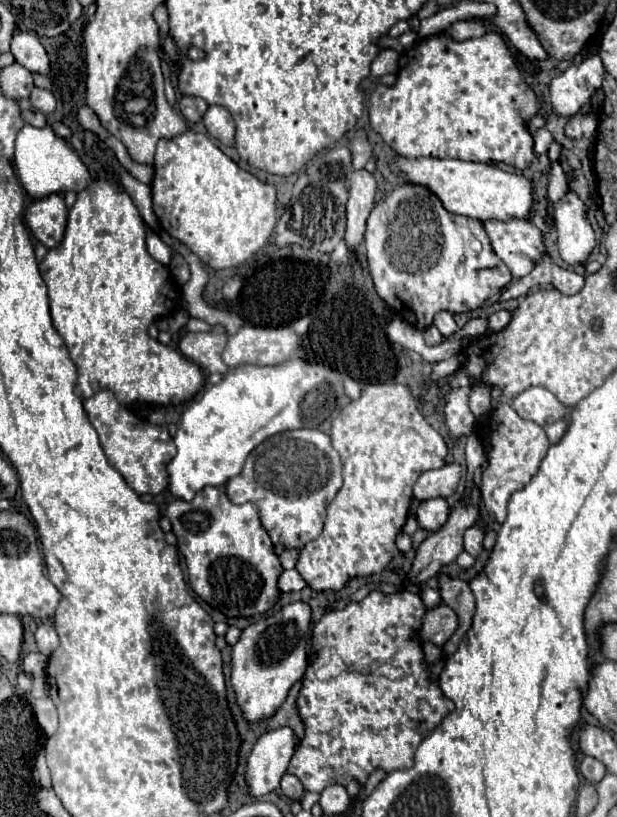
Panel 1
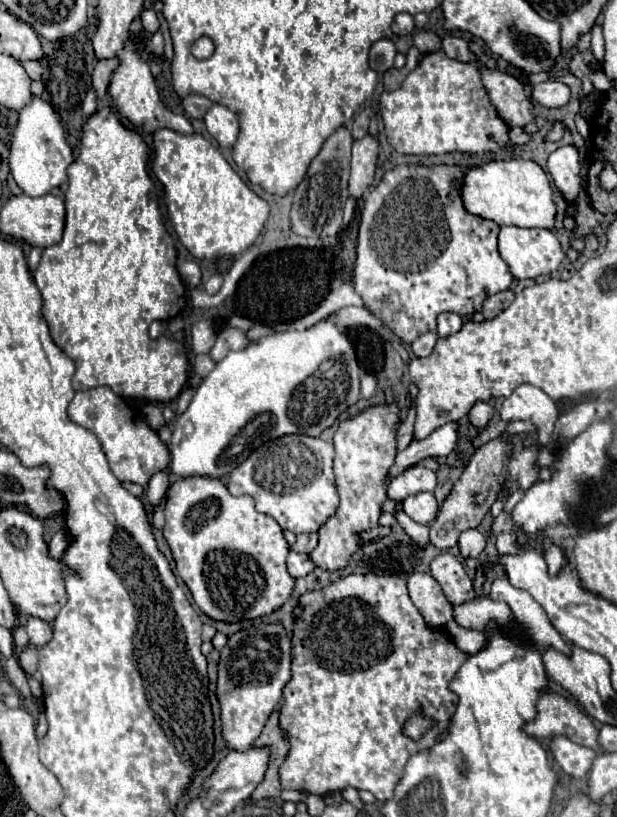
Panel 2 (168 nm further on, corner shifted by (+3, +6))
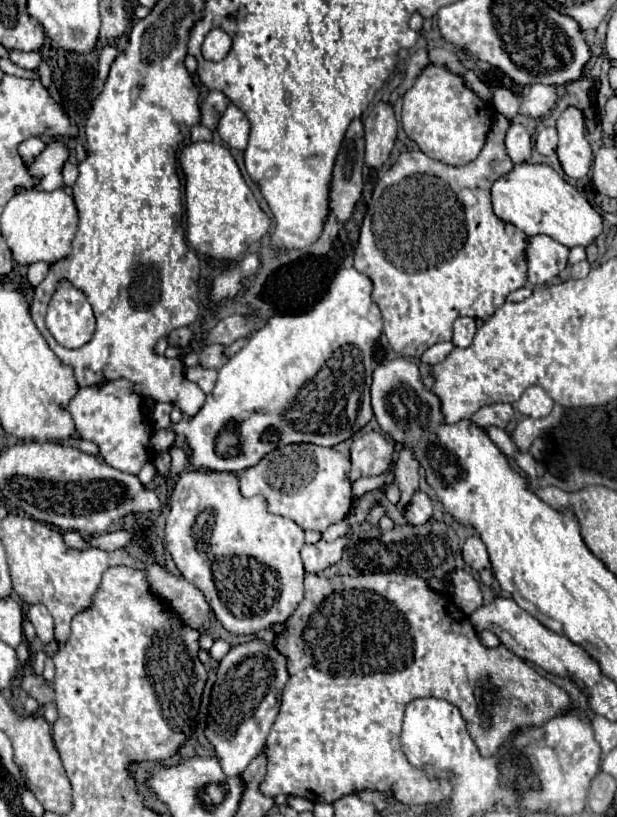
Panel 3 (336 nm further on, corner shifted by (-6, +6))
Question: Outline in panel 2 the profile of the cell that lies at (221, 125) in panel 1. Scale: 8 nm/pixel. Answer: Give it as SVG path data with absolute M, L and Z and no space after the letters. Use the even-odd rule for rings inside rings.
M214 104L206 116L204 116L206 128L210 136L222 146L222 148L232 148L236 138L238 138L238 116L230 112L226 106Z

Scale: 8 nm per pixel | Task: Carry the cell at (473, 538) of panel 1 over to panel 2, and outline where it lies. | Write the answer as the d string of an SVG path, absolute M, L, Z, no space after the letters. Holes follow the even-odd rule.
M466 530L460 534L458 546L464 558L478 558L486 546L486 538L478 530Z

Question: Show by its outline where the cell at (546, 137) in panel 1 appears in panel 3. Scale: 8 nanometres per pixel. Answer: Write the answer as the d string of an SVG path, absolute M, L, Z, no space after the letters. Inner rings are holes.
M511 124L509 126L507 136L505 136L505 146L507 146L509 158L515 164L525 162L531 156L531 136L521 124Z

